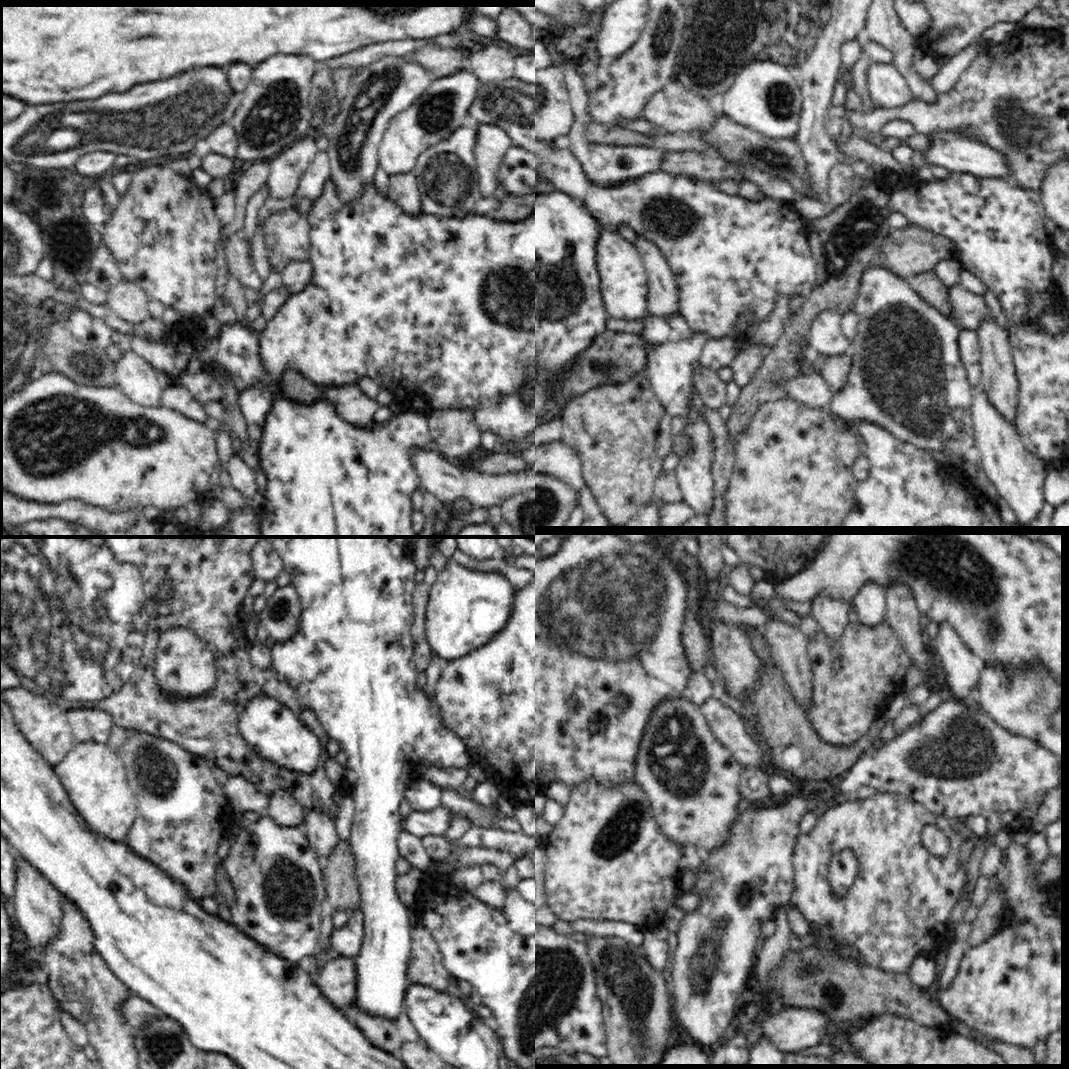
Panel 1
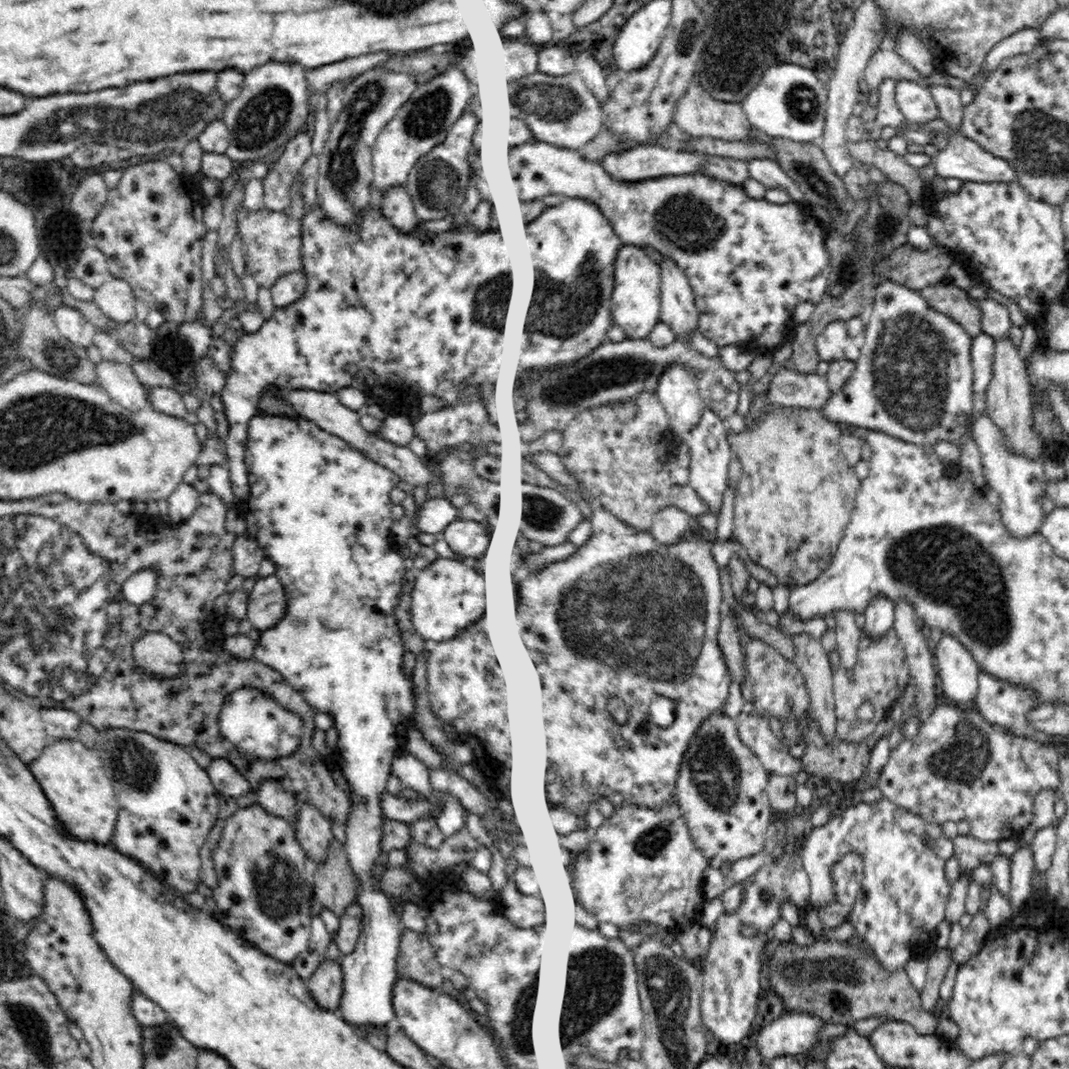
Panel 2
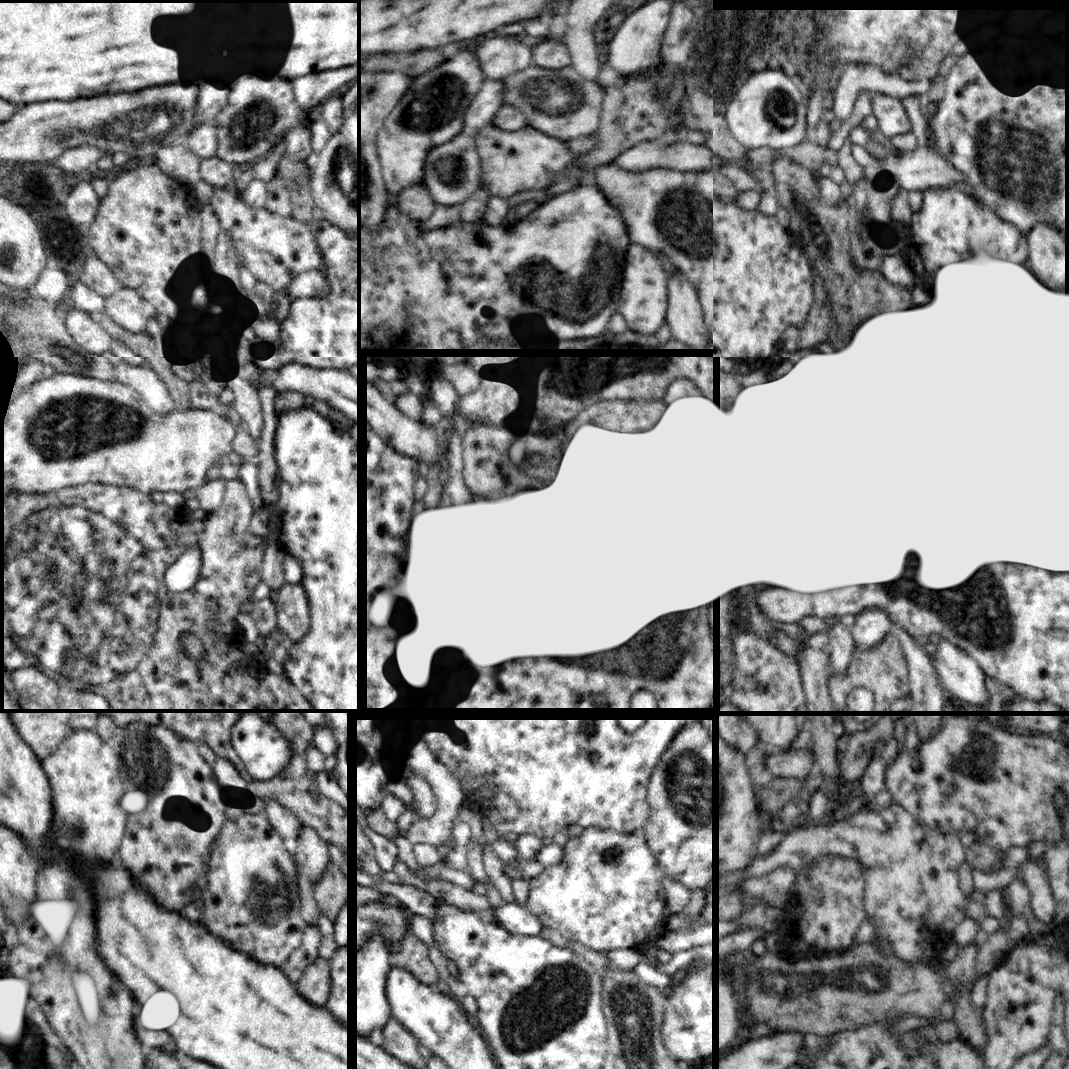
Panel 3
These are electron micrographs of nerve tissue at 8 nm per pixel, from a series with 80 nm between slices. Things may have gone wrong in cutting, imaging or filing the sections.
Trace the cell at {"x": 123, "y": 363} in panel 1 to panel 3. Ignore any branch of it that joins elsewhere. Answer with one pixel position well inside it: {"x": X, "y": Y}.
{"x": 144, "y": 381}

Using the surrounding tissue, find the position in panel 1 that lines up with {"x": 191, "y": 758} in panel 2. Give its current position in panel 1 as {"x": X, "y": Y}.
{"x": 211, "y": 769}

